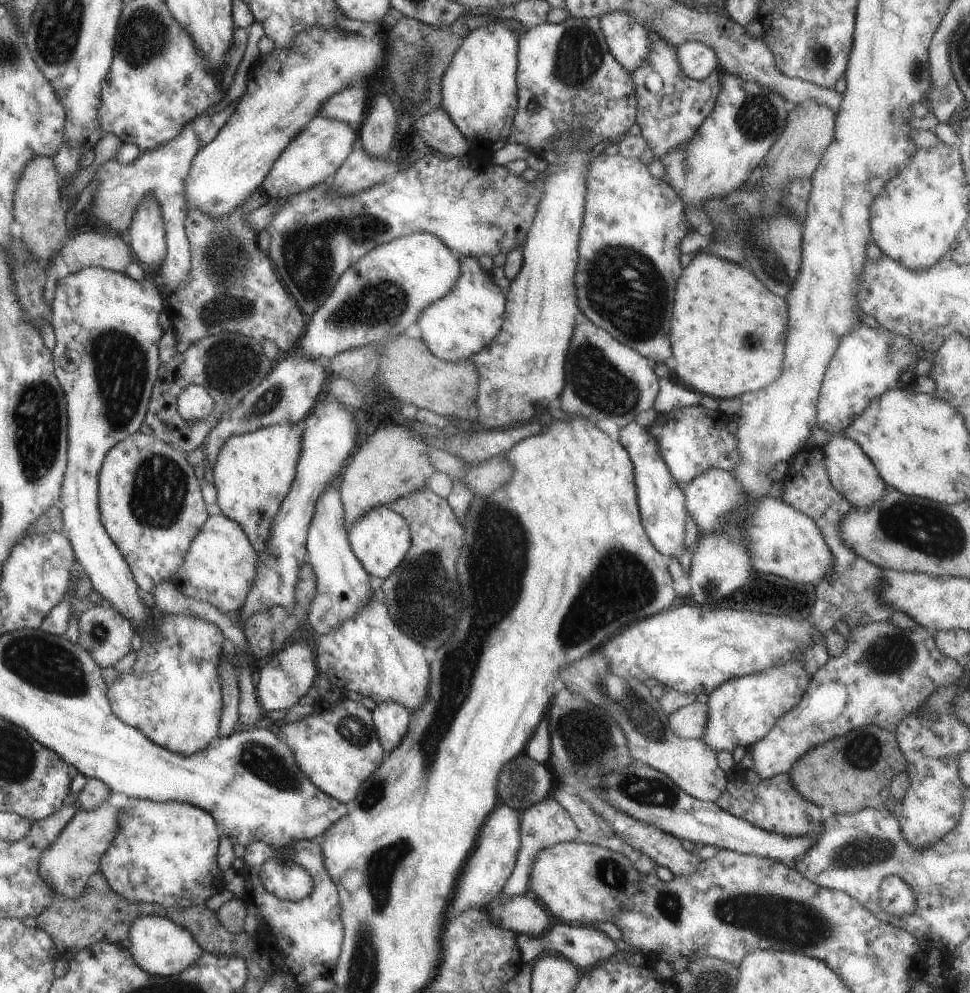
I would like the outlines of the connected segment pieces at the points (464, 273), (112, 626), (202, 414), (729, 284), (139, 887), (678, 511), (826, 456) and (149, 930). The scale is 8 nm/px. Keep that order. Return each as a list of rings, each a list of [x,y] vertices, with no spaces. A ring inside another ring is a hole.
[[[459,255],[458,259],[460,275],[454,287],[439,300],[428,304],[419,313],[415,322],[420,332],[420,339],[429,352],[438,359],[451,362],[469,359],[471,355],[484,349],[494,339],[502,323],[506,299],[499,287],[493,283],[491,275],[479,268],[476,258]]]
[[[95,604],[78,616],[78,638],[76,644],[89,653],[91,660],[101,669],[113,666],[131,651],[130,644],[134,628],[113,607]]]
[[[189,385],[177,395],[176,409],[184,421],[205,421],[214,410],[215,403],[207,390],[199,385]]]
[[[699,252],[683,268],[673,292],[669,340],[677,364],[672,378],[717,401],[738,398],[775,380],[783,362],[787,302],[767,291],[744,266]]]
[[[135,799],[133,806],[129,810],[121,813],[119,817],[119,830],[113,838],[113,842],[109,844],[109,848],[103,852],[98,860],[98,871],[107,880],[108,887],[119,896],[129,900],[129,902],[147,902],[157,903],[164,907],[188,907],[191,905],[203,905],[204,902],[213,896],[213,894],[221,892],[222,878],[221,872],[216,865],[216,852],[218,849],[218,842],[221,837],[217,828],[216,822],[211,815],[207,814],[207,811],[201,810],[199,807],[191,806],[190,804],[178,803],[175,801],[152,801]]]
[[[636,422],[626,424],[618,430],[618,442],[629,455],[633,468],[633,486],[641,526],[651,545],[665,557],[675,555],[675,550],[683,544],[684,523],[687,517],[683,508],[683,492],[671,478],[665,462],[659,456],[655,440],[647,434],[647,427]]]
[[[829,432],[827,436],[829,436],[827,442],[821,446],[821,458],[831,487],[840,496],[843,496],[850,506],[869,508],[871,504],[879,502],[883,492],[885,492],[886,485],[877,476],[875,468],[863,455],[859,446],[840,432]]]
[[[137,916],[127,930],[127,938],[123,943],[133,964],[147,974],[168,977],[179,974],[189,968],[202,956],[202,948],[195,942],[191,933],[175,921],[160,916]]]

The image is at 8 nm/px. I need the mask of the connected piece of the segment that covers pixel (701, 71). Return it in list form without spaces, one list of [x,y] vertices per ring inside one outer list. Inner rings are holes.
[[[687,41],[676,48],[680,71],[693,80],[704,79],[711,71],[719,69],[712,48],[697,41]]]

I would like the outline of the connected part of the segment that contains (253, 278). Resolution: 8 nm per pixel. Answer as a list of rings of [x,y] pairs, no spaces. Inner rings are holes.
[[[257,187],[225,216],[214,219],[200,210],[186,212],[184,233],[190,250],[188,279],[163,299],[177,353],[187,350],[196,340],[219,333],[237,333],[259,344],[271,341],[279,348],[280,355],[291,352],[298,343],[307,319],[275,278],[271,261],[259,250],[256,234],[245,218],[249,211],[268,199]]]

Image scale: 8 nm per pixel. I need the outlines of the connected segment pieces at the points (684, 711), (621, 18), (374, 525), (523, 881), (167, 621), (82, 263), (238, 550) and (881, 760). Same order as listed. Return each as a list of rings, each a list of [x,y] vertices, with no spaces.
[[[691,702],[668,716],[668,728],[681,739],[699,739],[707,726],[707,704]]]
[[[613,11],[598,19],[610,55],[629,75],[645,60],[648,32],[626,12]]]
[[[377,505],[364,512],[346,530],[351,552],[371,576],[382,580],[393,572],[393,569],[403,560],[410,545],[410,532],[407,521],[386,505]]]
[[[543,797],[539,802],[520,811],[518,818],[519,846],[517,847],[516,861],[497,898],[508,899],[527,892],[528,872],[535,855],[554,844],[573,841],[576,834],[575,823],[571,820],[567,811],[553,797]]]
[[[153,613],[153,620],[139,632],[142,646],[135,654],[131,670],[127,674],[117,675],[106,687],[106,697],[111,712],[123,724],[136,728],[147,740],[183,756],[193,755],[207,748],[210,740],[216,736],[221,710],[217,666],[225,638],[209,621],[189,615]]]
[[[93,228],[66,240],[58,255],[71,273],[85,267],[101,267],[122,273],[134,259],[129,245],[121,237],[102,234]]]
[[[217,513],[208,516],[207,520],[201,525],[199,532],[187,547],[182,563],[167,582],[189,598],[209,603],[222,613],[236,614],[255,580],[257,561],[258,554],[251,546],[250,540],[245,536],[243,529],[232,520]]]
[[[874,725],[855,728],[832,740],[821,742],[807,750],[786,773],[793,790],[807,802],[821,808],[828,807],[832,814],[855,813],[877,801],[878,793],[888,787],[891,778],[906,771],[906,760],[901,755],[893,731],[887,731]]]

